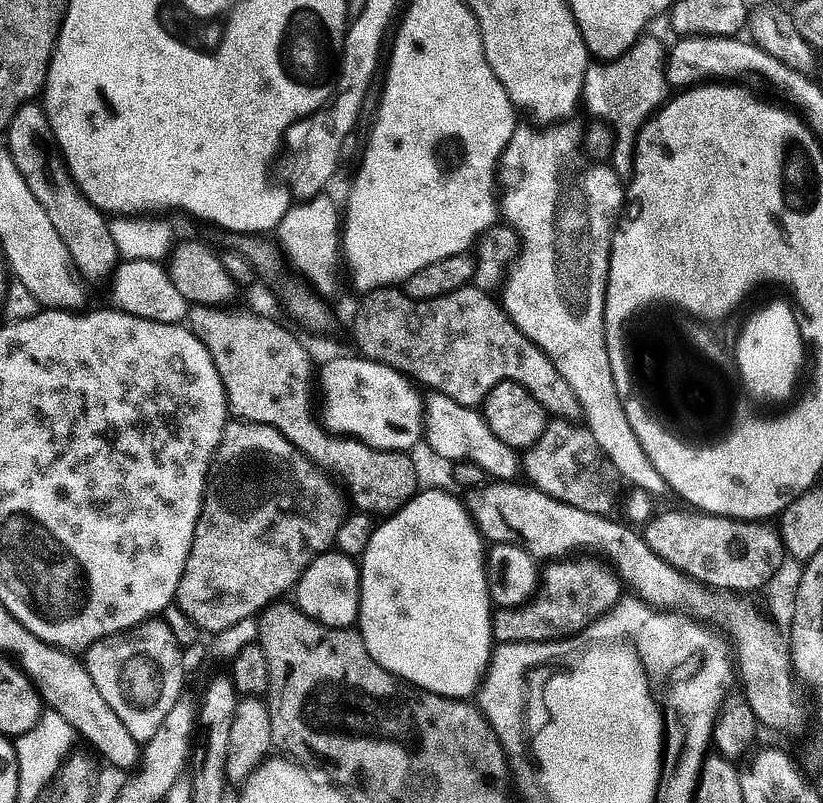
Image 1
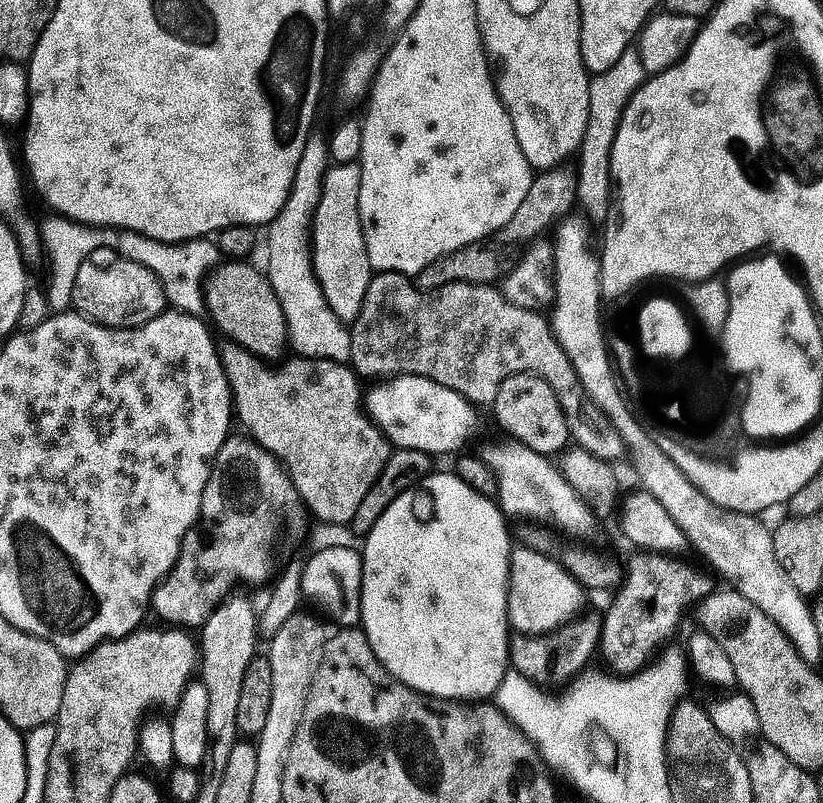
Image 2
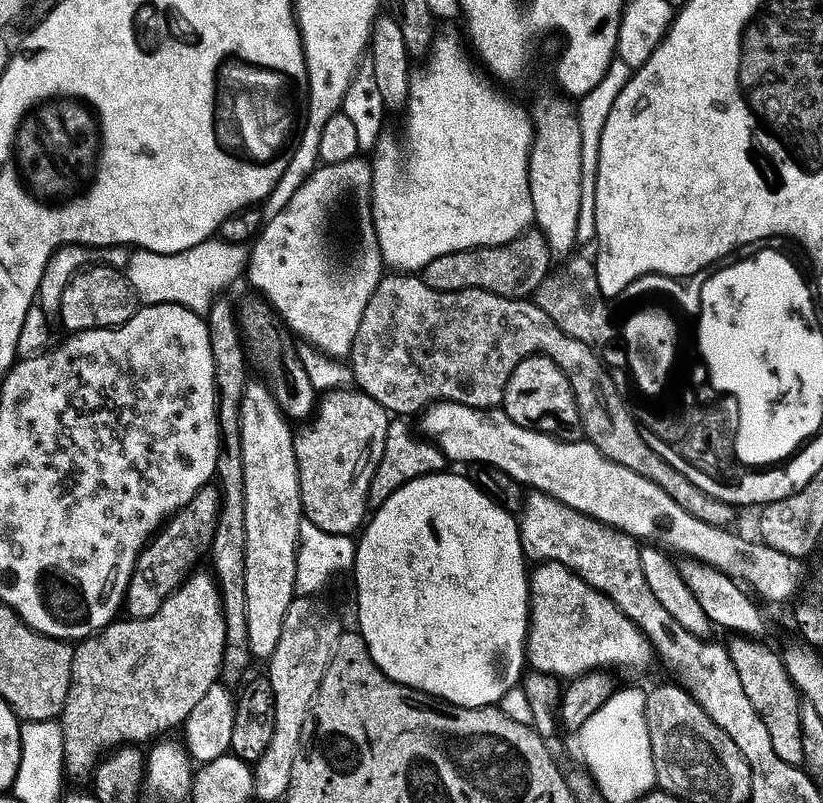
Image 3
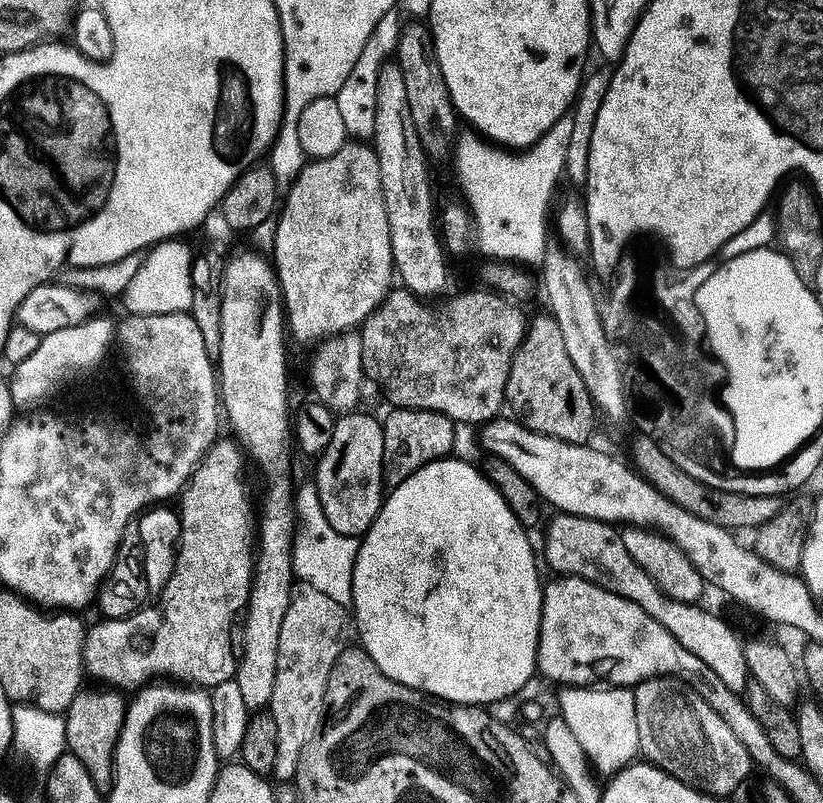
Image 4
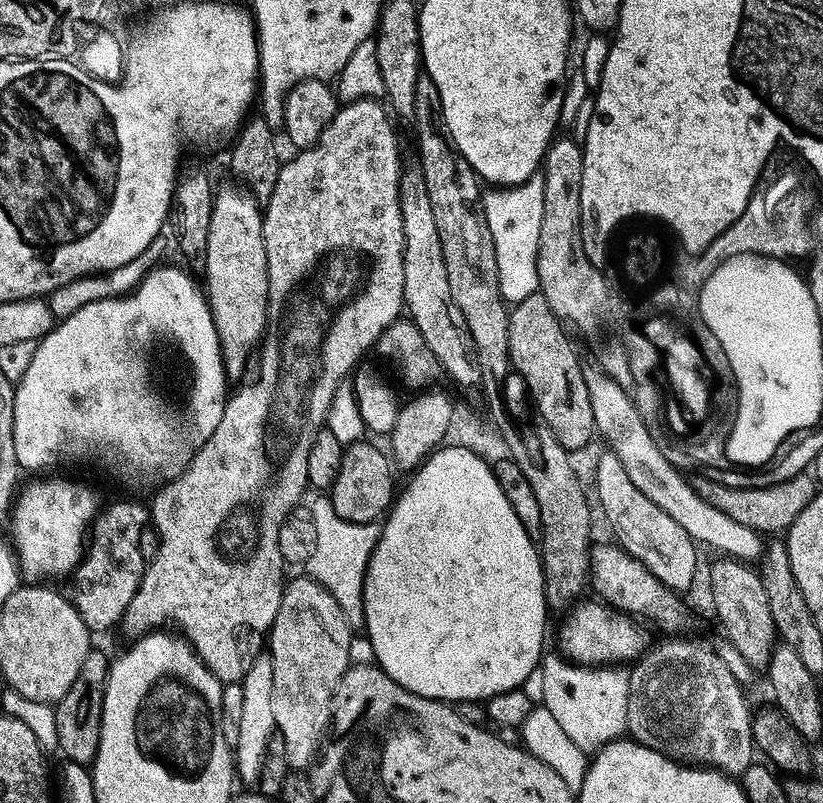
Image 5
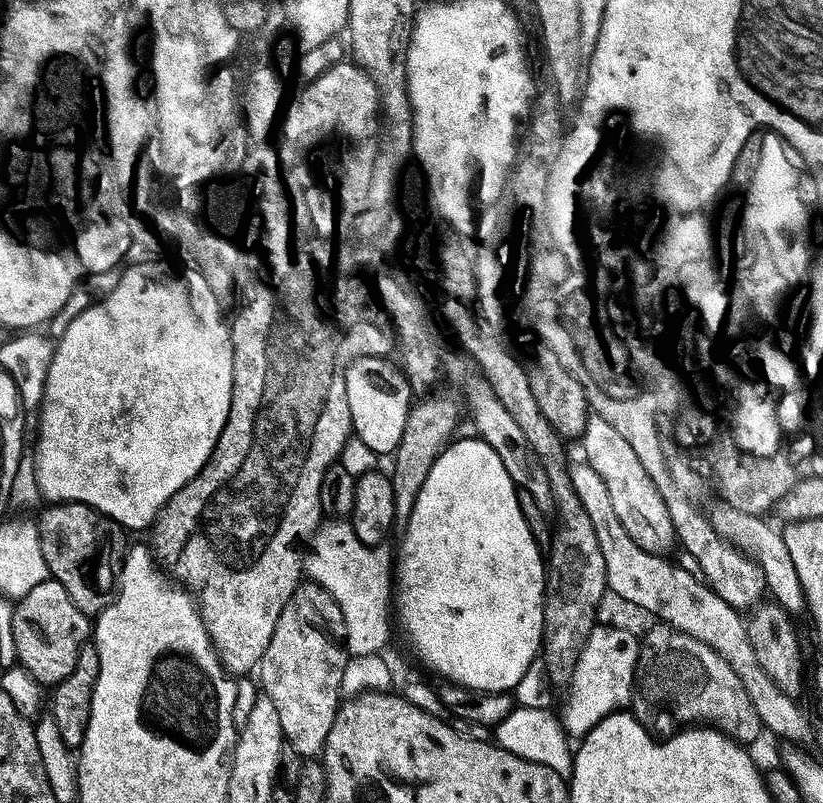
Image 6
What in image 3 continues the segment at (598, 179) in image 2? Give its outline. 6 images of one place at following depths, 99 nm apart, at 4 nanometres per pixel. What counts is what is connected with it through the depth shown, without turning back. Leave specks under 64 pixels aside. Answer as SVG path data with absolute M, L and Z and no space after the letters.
M618 58L613 60L606 78L602 80L590 92L584 96L578 104L578 118L582 130L582 200L580 200L580 214L578 216L578 230L576 230L576 242L579 247L593 245L597 236L597 172L598 158L601 156L602 132L605 130L606 119L614 108L625 86L629 84L634 75L634 70Z

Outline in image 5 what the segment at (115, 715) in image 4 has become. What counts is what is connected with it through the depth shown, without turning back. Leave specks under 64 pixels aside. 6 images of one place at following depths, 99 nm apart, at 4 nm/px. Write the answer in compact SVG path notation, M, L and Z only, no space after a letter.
M94 650L86 658L82 671L78 673L78 682L70 686L70 694L55 705L58 718L59 751L64 752L64 760L73 764L91 766L98 758L98 746L102 738L102 714L106 702L106 686L110 678L112 660L106 653Z

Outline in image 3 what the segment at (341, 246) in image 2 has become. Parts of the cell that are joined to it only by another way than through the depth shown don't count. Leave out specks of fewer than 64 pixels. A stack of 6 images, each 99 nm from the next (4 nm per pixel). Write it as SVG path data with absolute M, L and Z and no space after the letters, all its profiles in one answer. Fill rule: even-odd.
M367 159L318 167L294 195L288 208L271 220L268 229L265 227L259 233L246 271L247 279L252 279L272 304L279 302L284 287L296 288L305 284L309 298L316 300L316 304L308 304L305 308L300 304L284 304L279 319L293 337L301 336L315 351L339 362L351 357L363 314L386 272L376 226L372 223L372 164L364 160ZM335 224L337 242L344 246L353 242L358 252L352 260L341 262L340 268L344 272L332 272L332 264L324 253L336 246L334 241L326 240Z

